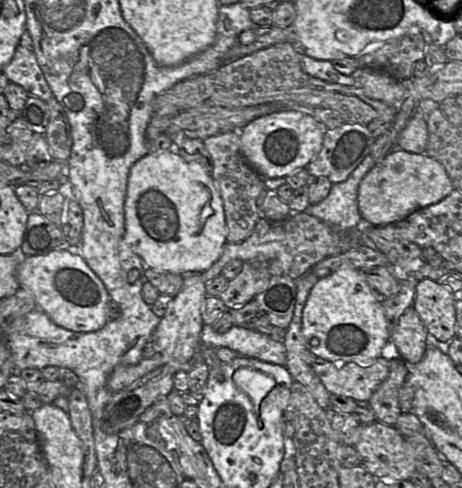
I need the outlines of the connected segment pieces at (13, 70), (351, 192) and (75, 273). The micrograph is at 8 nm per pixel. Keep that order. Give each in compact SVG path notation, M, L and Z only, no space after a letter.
M17 46L11 61L2 73L9 82L21 86L28 96L36 96L44 102L53 97L53 93L40 69L33 49Z
M370 154L367 155L345 181L333 184L328 196L318 204L307 207L305 212L339 230L352 230L362 226L364 223L357 202L358 188L361 180L375 165L376 163L372 156Z
M53 249L47 254L26 256L17 268L17 279L20 288L32 292L37 307L60 327L75 332L93 332L108 322L109 293L81 255Z

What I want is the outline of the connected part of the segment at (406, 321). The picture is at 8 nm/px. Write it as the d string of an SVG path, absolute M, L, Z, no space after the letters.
M411 307L399 318L396 327L391 332L390 347L409 366L414 365L425 355L428 335L429 332L423 321Z

